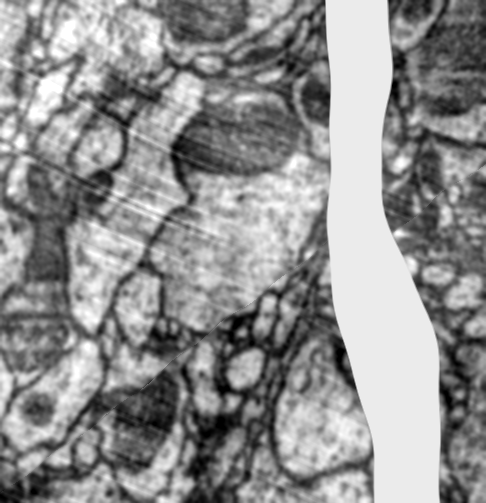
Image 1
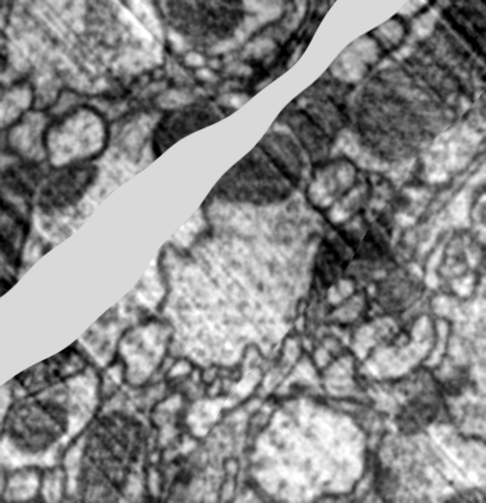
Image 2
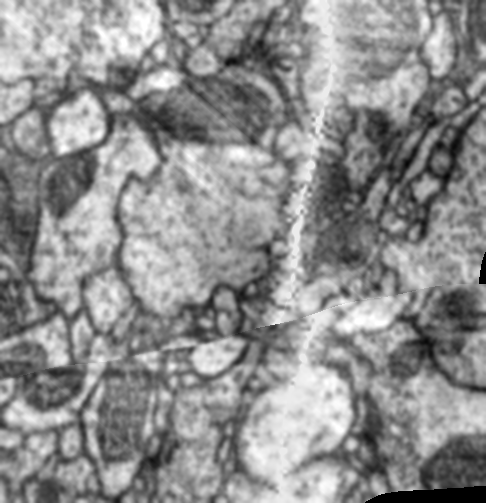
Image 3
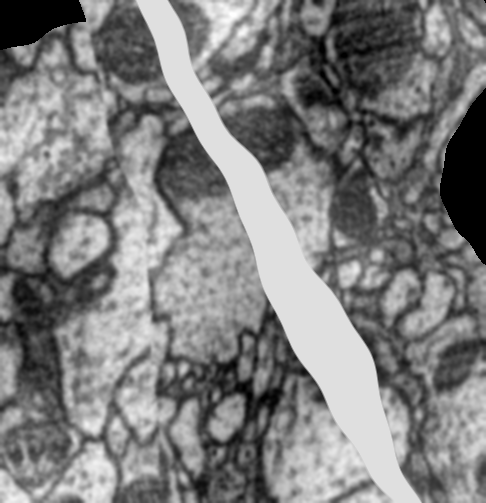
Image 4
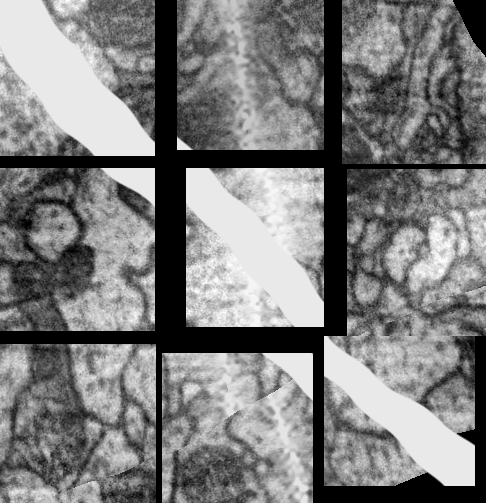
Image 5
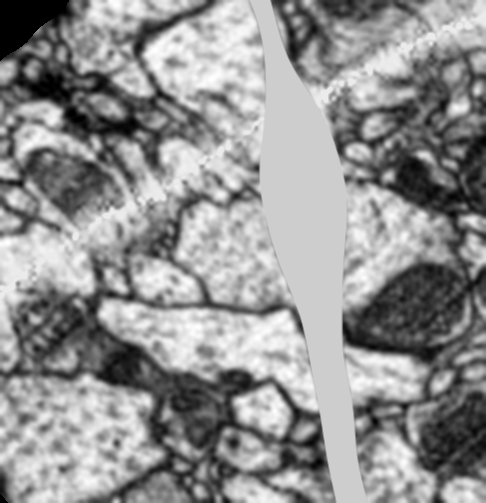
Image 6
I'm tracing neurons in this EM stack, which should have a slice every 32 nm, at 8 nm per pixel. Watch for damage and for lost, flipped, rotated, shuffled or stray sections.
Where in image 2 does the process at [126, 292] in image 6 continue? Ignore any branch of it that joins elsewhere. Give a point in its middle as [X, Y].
[113, 377]

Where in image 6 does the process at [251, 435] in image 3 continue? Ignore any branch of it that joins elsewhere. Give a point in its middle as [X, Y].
[214, 60]

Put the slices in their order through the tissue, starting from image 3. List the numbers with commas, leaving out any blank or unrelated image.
3, 2, 5, 4, 1, 6

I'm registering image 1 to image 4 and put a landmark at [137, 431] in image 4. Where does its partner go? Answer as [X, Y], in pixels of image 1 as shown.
[129, 343]

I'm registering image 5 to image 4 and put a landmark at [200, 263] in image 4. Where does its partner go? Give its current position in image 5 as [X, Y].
[217, 258]

